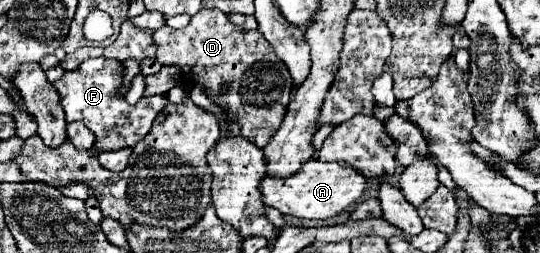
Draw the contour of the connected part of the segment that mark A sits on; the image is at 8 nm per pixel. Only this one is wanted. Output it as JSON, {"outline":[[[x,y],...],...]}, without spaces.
{"outline":[[[309,159],[295,175],[287,179],[265,177],[261,187],[263,203],[275,207],[283,215],[295,215],[301,219],[329,219],[363,197],[367,189],[367,177],[359,175],[359,171],[353,167],[345,167],[343,163],[321,163],[319,159]]]}

